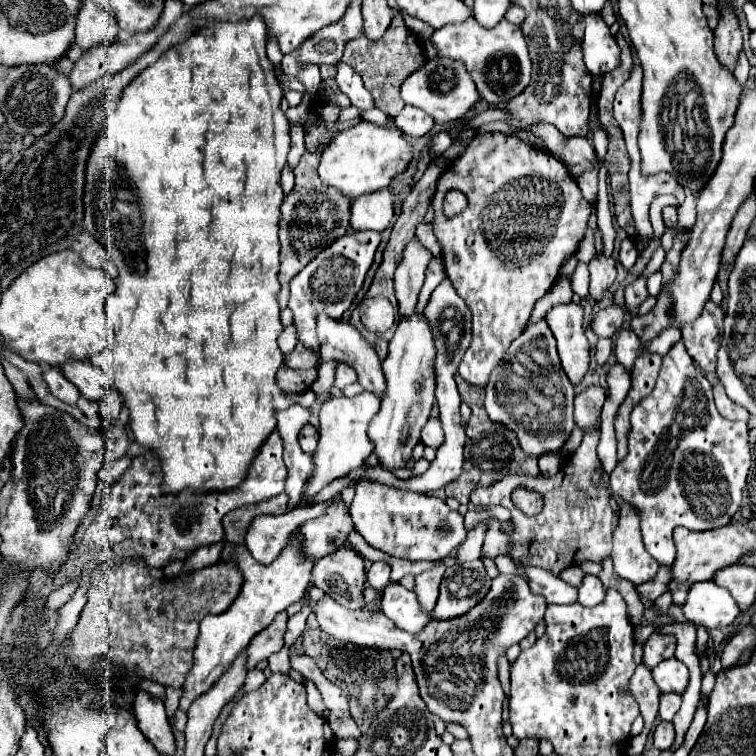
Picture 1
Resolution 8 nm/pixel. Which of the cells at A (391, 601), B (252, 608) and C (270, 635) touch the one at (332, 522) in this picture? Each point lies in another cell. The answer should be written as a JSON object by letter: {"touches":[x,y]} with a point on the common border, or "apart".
{"A":"apart","B":{"touches":[302,547]},"C":"apart"}

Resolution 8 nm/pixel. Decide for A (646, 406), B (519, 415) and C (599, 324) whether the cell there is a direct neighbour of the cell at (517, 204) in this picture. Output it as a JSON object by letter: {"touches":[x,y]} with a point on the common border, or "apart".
{"A":"apart","B":{"touches":[504,356]},"C":"apart"}

